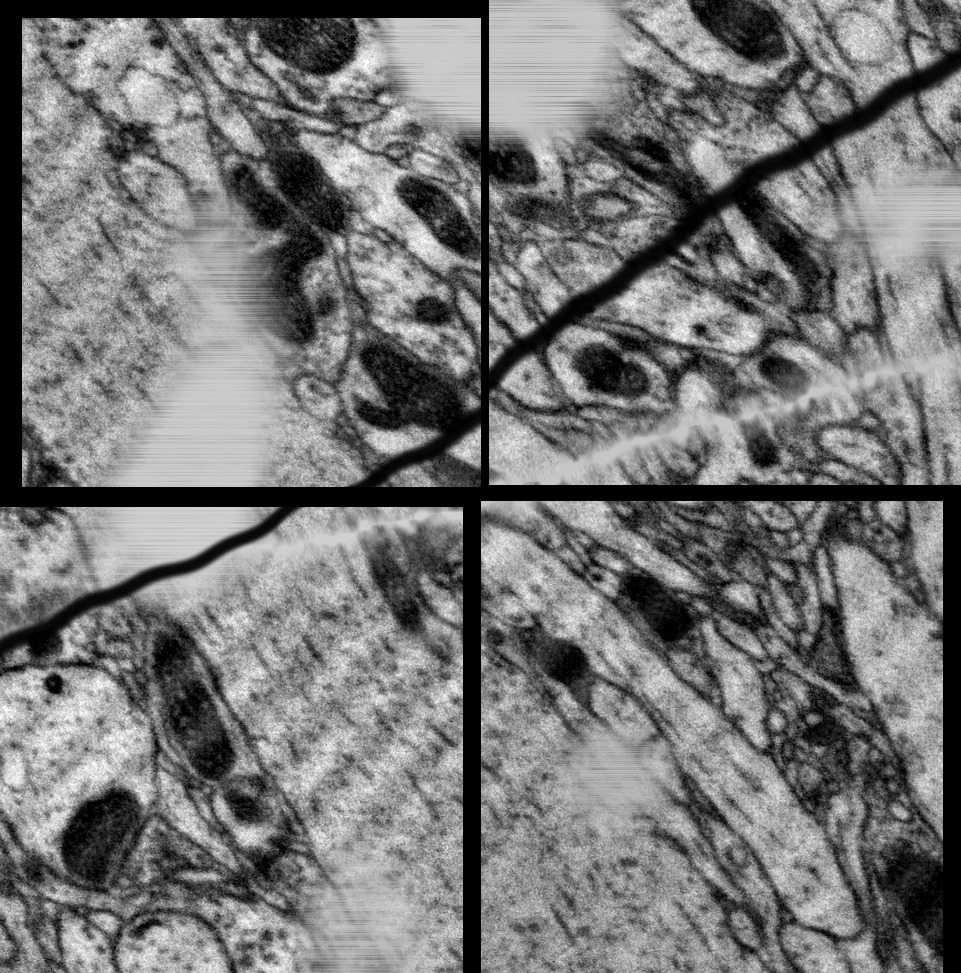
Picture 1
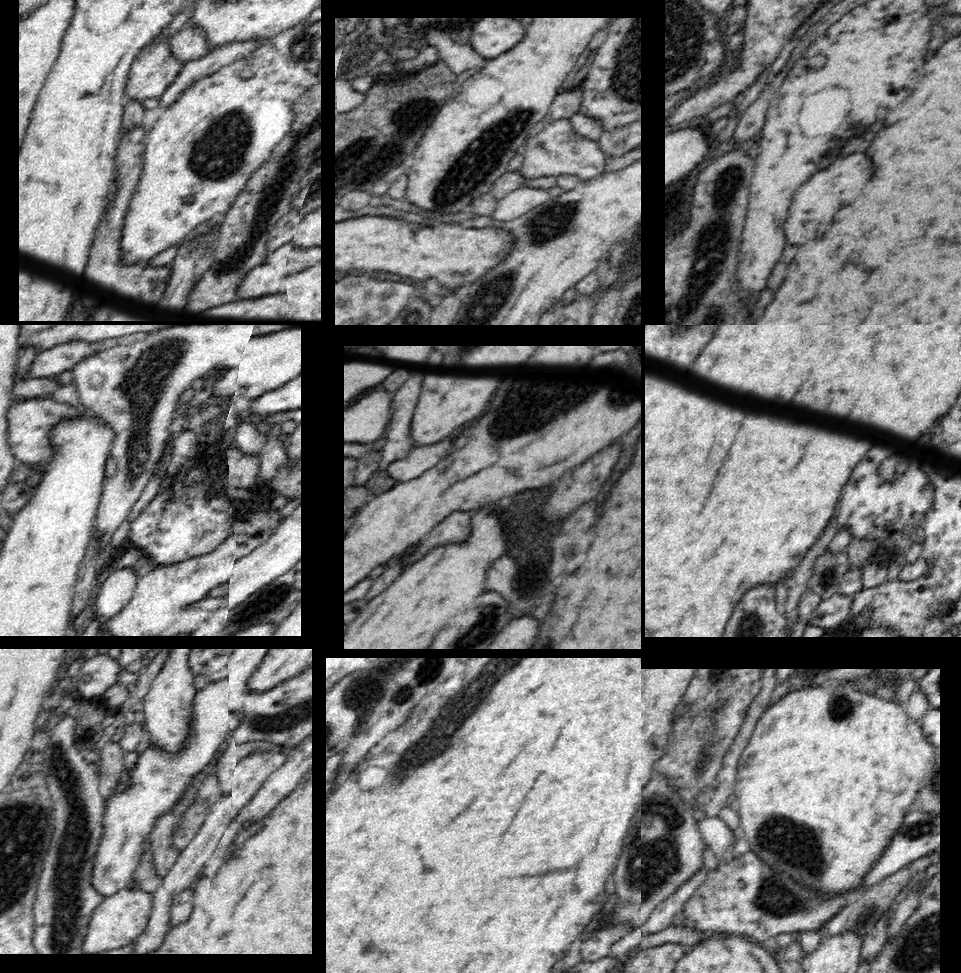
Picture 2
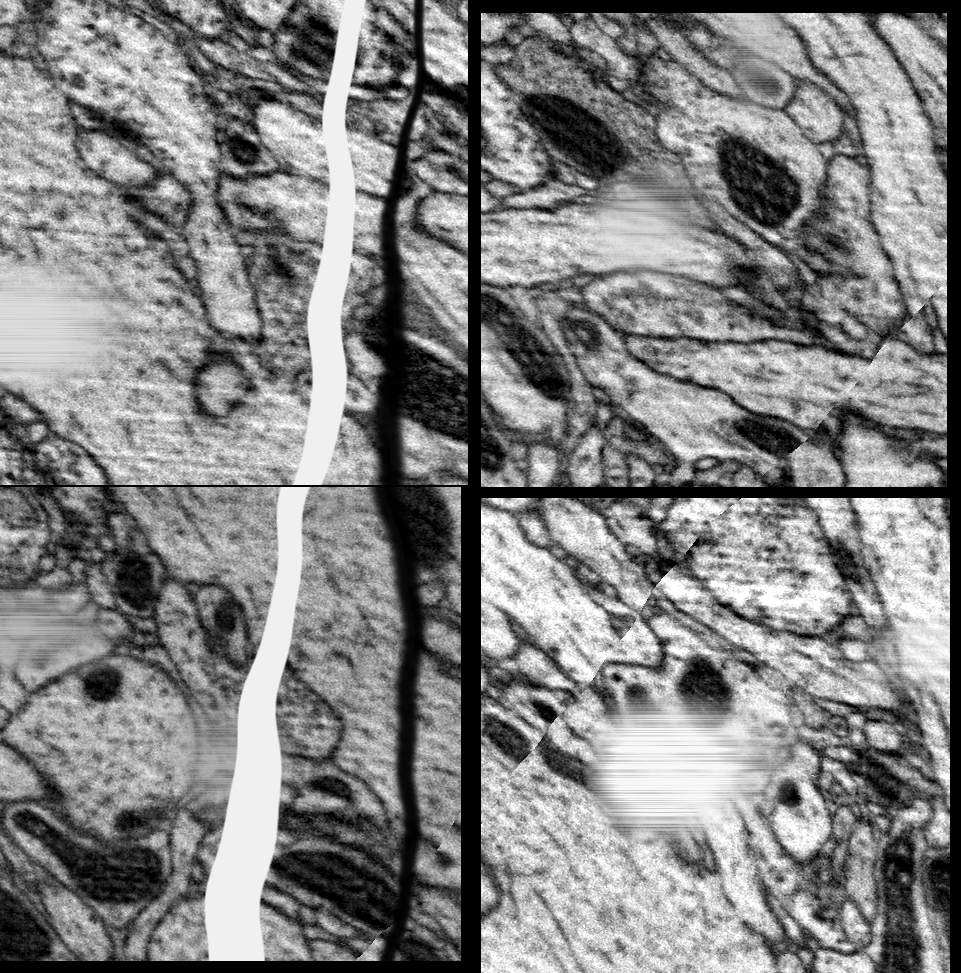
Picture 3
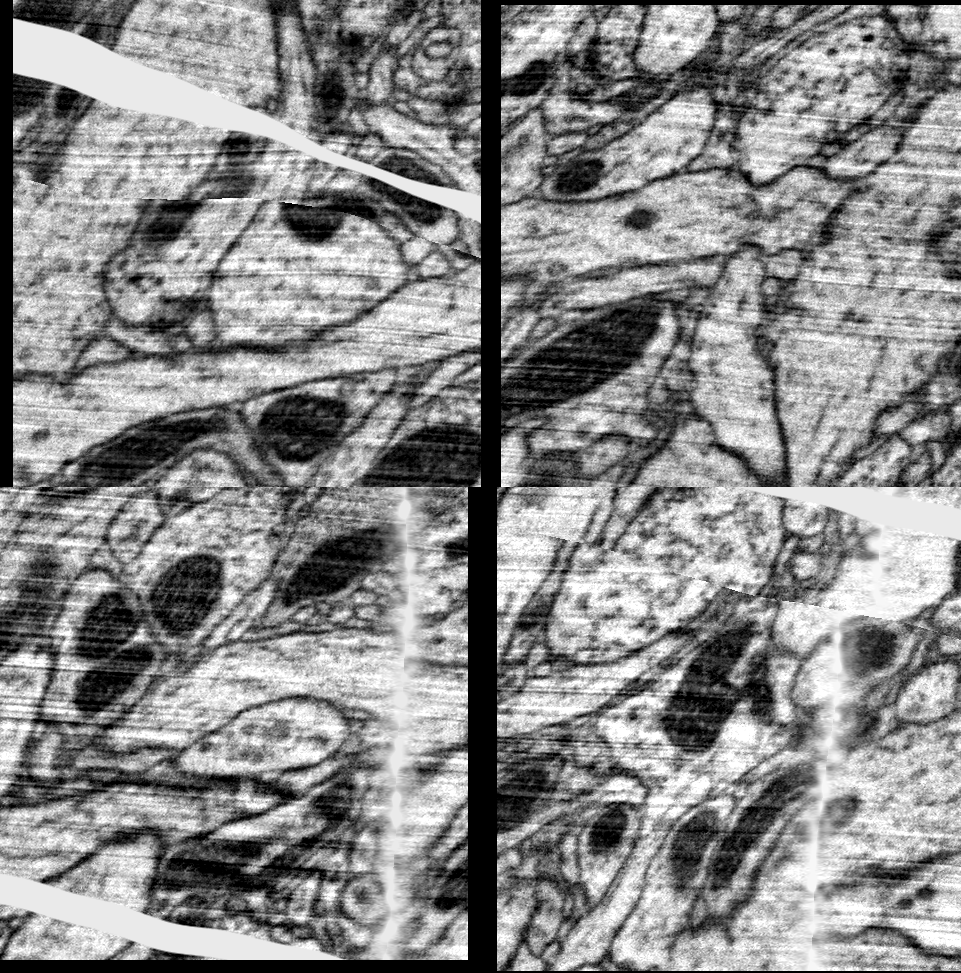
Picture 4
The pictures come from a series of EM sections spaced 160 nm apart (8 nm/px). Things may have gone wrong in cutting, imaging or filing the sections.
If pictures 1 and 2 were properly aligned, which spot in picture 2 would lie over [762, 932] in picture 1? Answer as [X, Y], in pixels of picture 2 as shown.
[183, 884]

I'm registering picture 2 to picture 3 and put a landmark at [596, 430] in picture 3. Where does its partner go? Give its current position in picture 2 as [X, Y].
[378, 425]

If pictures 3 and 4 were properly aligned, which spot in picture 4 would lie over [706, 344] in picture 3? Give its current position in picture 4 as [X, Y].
[262, 764]

